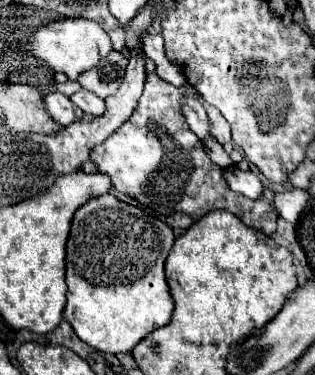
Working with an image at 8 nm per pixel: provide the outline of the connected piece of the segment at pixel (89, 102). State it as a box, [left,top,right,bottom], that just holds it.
[70,89,106,115]

